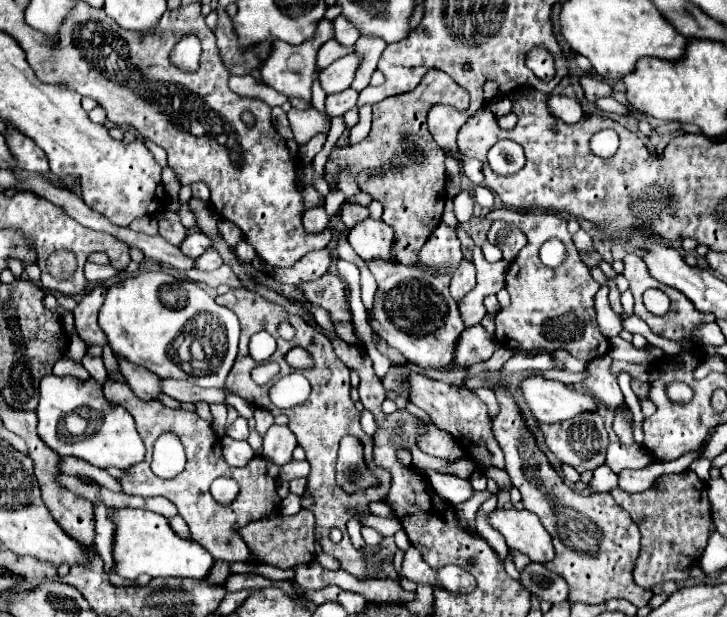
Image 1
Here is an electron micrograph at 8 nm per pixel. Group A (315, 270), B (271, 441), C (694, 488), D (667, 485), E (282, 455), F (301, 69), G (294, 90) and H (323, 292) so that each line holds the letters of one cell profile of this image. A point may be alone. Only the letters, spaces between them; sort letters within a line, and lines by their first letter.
A
B E
C D
F G
H

